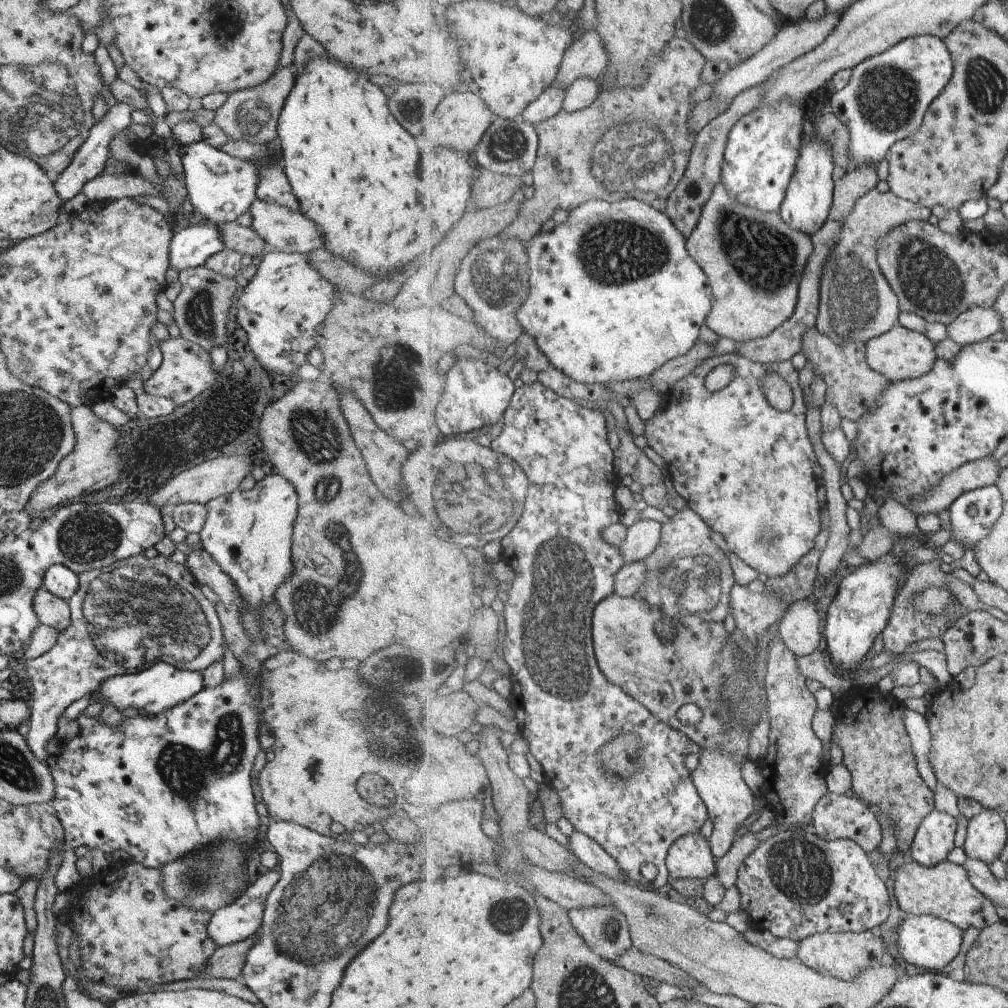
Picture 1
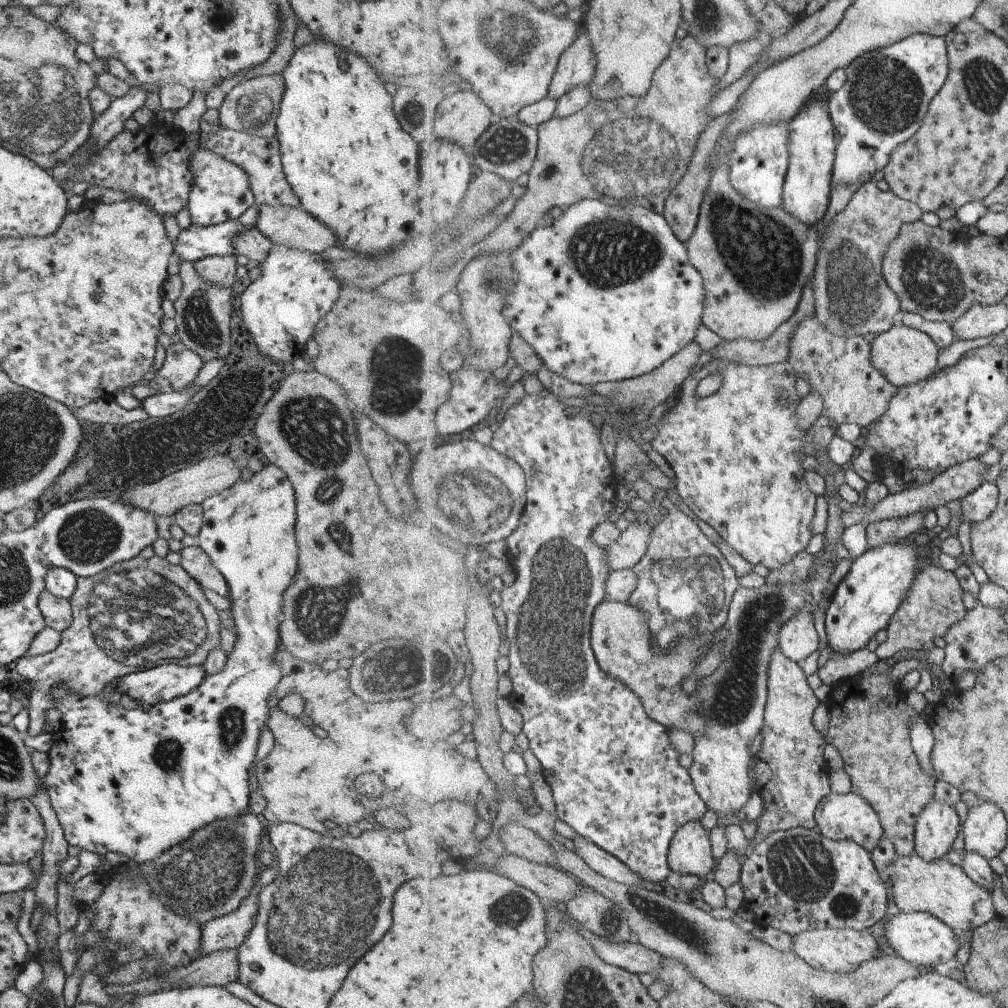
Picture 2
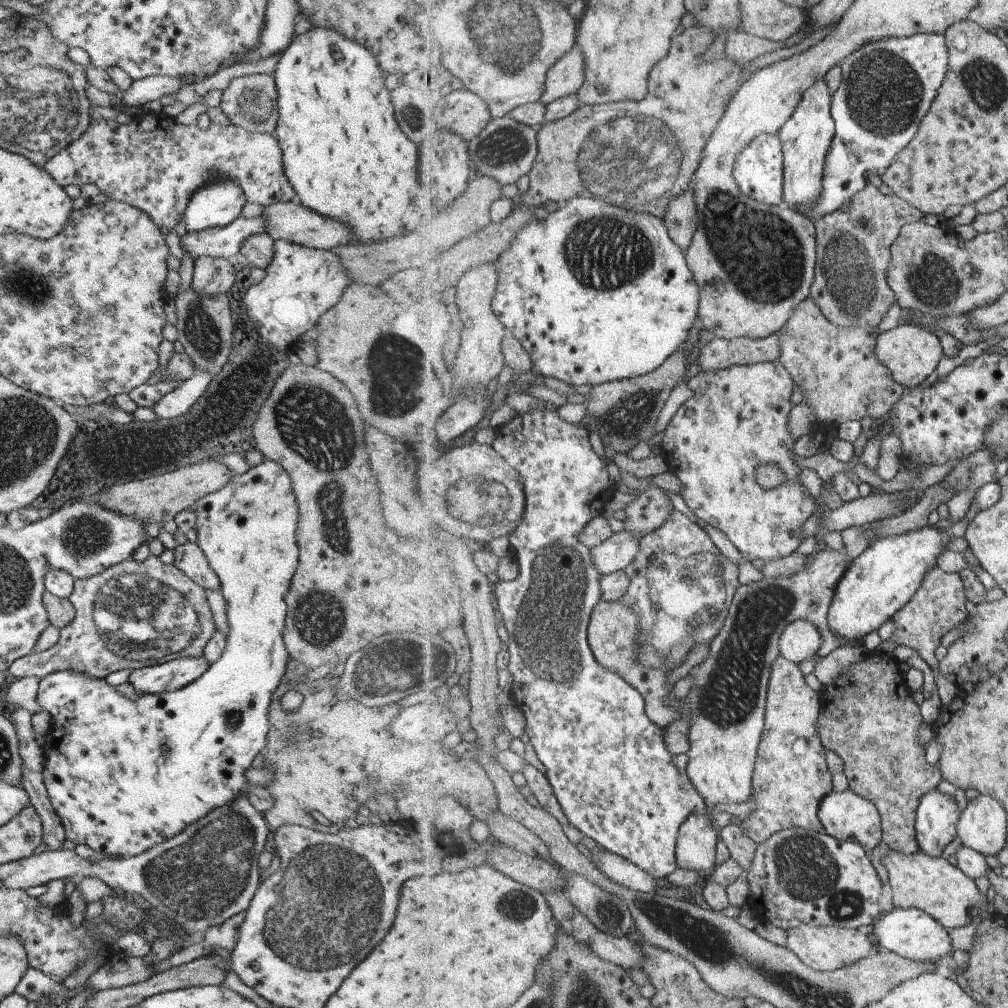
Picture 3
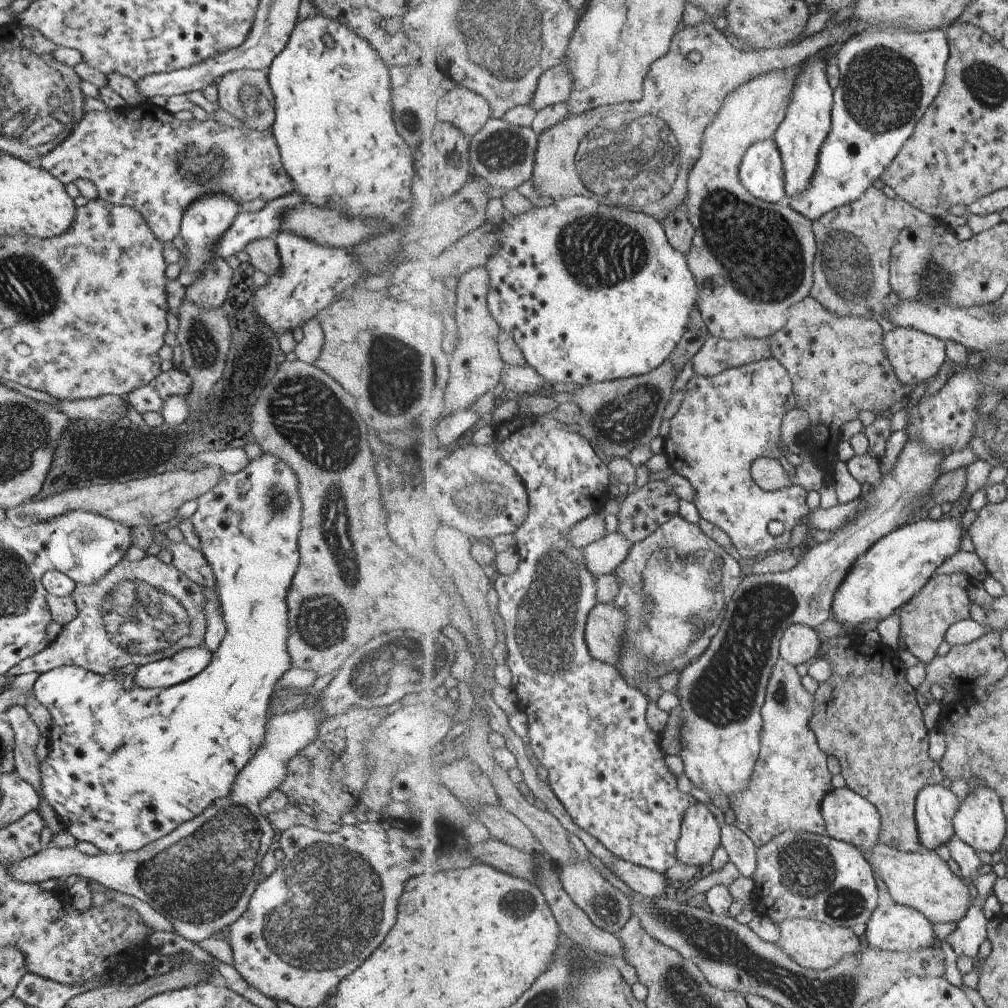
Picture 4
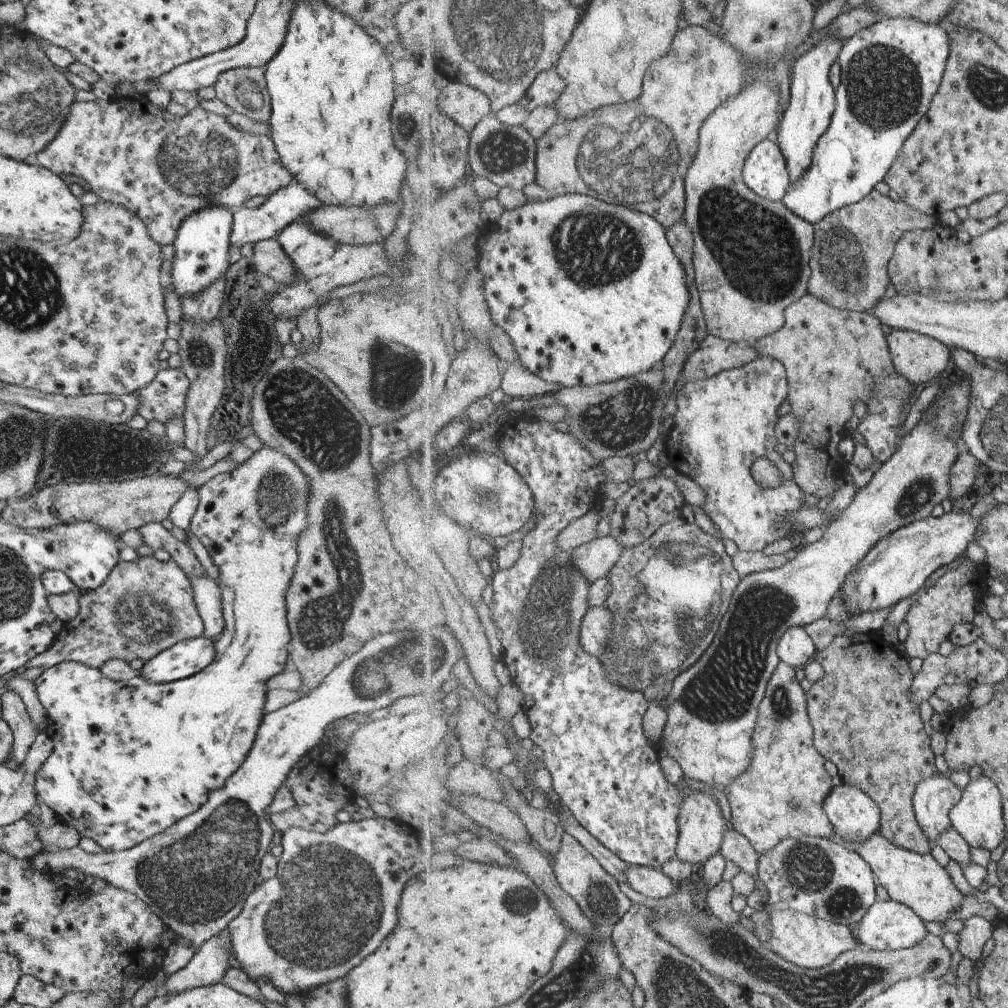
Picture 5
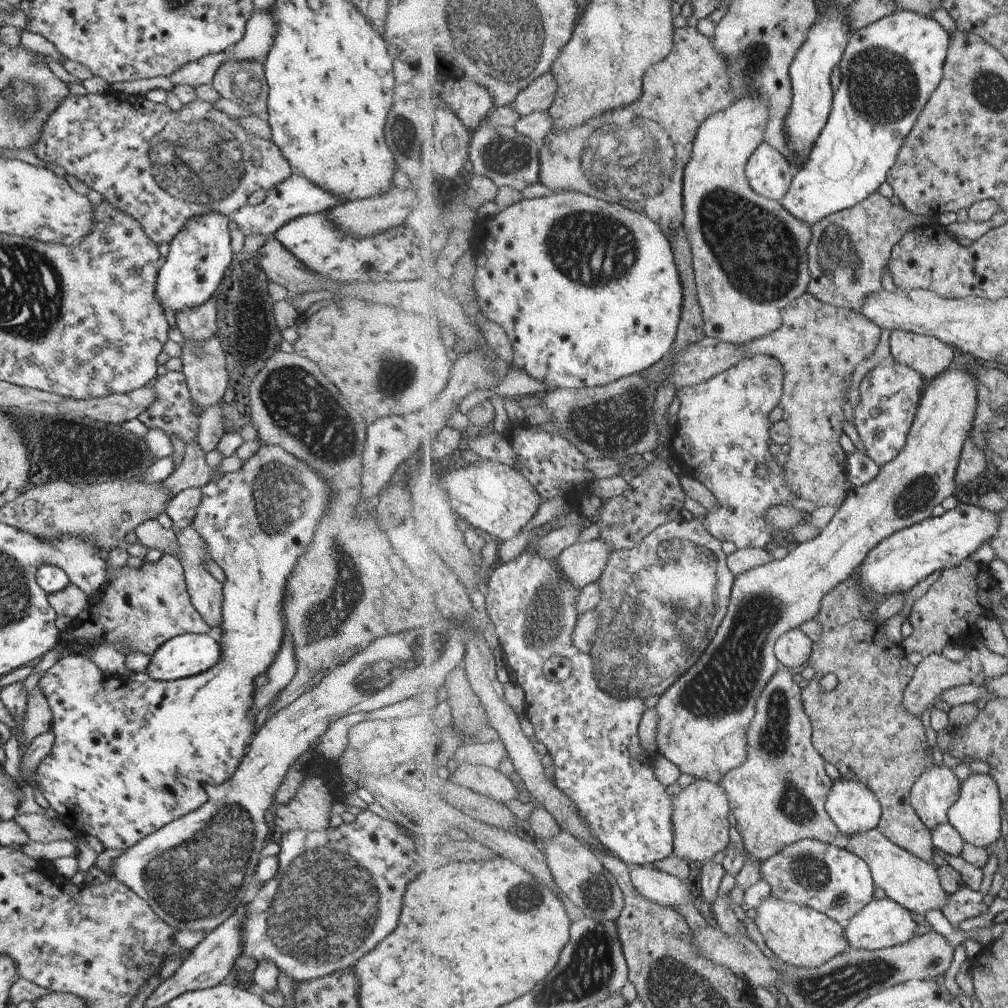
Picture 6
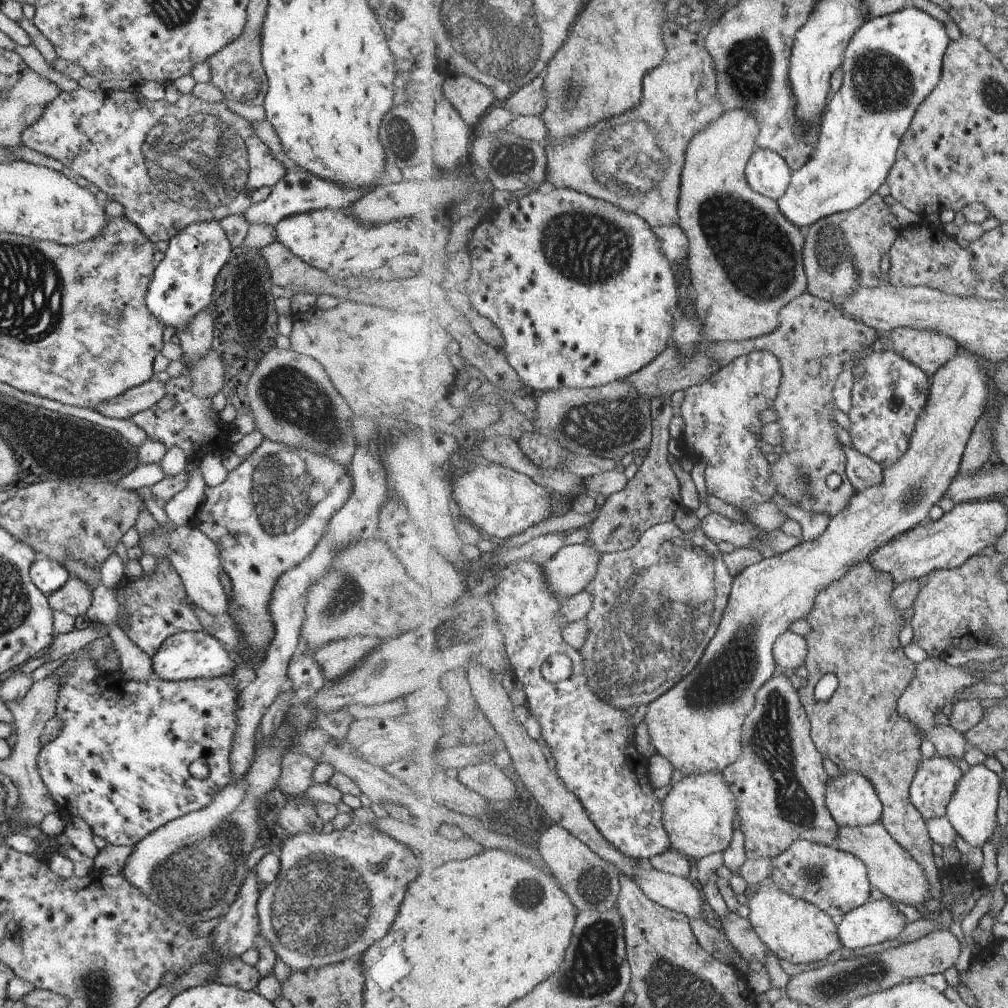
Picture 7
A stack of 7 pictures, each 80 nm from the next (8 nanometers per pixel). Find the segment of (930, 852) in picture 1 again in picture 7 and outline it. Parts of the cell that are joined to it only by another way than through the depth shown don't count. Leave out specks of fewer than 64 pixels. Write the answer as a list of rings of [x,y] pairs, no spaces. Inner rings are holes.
[[[935,754],[923,760],[921,767],[918,768],[918,772],[914,776],[914,783],[910,788],[910,799],[927,821],[946,816],[947,807],[954,798],[963,775],[957,764],[953,764],[951,760],[947,760],[941,755]]]

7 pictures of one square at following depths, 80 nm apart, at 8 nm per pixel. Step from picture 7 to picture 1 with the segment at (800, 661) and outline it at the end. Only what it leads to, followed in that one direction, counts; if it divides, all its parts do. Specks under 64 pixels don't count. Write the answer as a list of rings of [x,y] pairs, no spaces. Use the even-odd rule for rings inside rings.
[[[811,600],[792,602],[780,620],[777,632],[796,658],[809,656],[824,647],[821,618]]]

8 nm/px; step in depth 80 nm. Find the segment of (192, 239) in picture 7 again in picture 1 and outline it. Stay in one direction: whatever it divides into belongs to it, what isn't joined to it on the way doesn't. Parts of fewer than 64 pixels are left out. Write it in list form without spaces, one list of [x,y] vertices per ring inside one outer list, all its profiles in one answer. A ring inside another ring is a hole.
[[[204,140],[191,142],[181,148],[179,153],[184,174],[186,195],[196,213],[200,214],[206,223],[221,225],[225,222],[236,221],[241,214],[248,212],[251,202],[256,199],[255,186],[257,186],[257,166],[249,160],[239,160],[231,157],[221,150],[211,148]]]

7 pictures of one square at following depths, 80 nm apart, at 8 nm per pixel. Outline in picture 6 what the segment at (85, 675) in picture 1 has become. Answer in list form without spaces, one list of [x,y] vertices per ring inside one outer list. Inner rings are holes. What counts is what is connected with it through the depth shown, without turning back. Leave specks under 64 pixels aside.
[[[163,554],[154,562],[143,562],[139,568],[133,569],[125,565],[114,570],[102,589],[89,597],[88,602],[87,608],[72,618],[64,631],[59,633],[57,644],[63,644],[61,654],[59,654],[61,658],[75,654],[85,656],[91,648],[101,646],[101,644],[110,644],[124,655],[126,651],[135,651],[151,656],[159,646],[174,636],[185,633],[206,634],[210,629],[193,608],[186,591],[184,572],[180,562],[170,554]]]

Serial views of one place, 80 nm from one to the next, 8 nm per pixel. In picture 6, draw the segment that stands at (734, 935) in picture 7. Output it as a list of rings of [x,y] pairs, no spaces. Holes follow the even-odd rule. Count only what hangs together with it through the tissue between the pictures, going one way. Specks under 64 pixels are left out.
[[[726,874],[721,880],[717,898],[715,902],[712,902],[711,908],[716,915],[717,924],[728,935],[736,935],[737,933],[746,935],[745,925],[737,918],[735,910],[729,906],[729,892],[733,886],[736,886],[736,877]]]

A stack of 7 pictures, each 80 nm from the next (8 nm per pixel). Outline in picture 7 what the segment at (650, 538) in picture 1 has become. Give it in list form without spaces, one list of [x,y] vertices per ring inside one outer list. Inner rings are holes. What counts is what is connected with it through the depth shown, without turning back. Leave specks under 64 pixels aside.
[[[586,543],[565,545],[543,565],[546,579],[560,595],[569,598],[585,590],[596,577],[602,556]]]

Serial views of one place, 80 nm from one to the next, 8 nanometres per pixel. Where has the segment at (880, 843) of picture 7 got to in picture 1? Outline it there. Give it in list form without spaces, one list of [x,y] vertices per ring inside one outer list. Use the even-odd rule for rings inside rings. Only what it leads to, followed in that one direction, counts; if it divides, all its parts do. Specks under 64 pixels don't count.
[[[913,860],[903,864],[894,874],[894,879],[896,900],[900,908],[911,916],[933,915],[951,921],[963,930],[977,928],[981,932],[1002,922],[995,904],[974,885],[964,864],[943,861],[928,867]]]

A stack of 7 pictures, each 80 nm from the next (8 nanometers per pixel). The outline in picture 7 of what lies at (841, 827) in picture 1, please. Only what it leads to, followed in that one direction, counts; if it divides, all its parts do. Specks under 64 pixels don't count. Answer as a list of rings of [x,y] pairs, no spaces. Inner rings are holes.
[[[844,773],[830,779],[826,794],[827,806],[840,827],[866,827],[881,820],[884,804],[874,784],[861,773]]]

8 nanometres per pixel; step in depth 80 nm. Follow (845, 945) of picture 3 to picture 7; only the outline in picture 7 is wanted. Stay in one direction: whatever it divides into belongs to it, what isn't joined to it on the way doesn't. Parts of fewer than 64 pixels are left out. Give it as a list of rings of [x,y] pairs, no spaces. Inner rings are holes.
[[[772,878],[757,884],[748,901],[749,920],[756,933],[780,959],[797,964],[811,964],[829,958],[833,952],[845,947],[839,936],[838,925],[833,917],[813,903],[791,896],[775,885]]]

